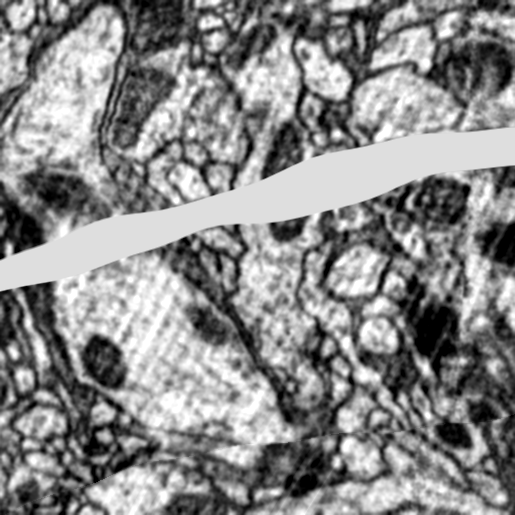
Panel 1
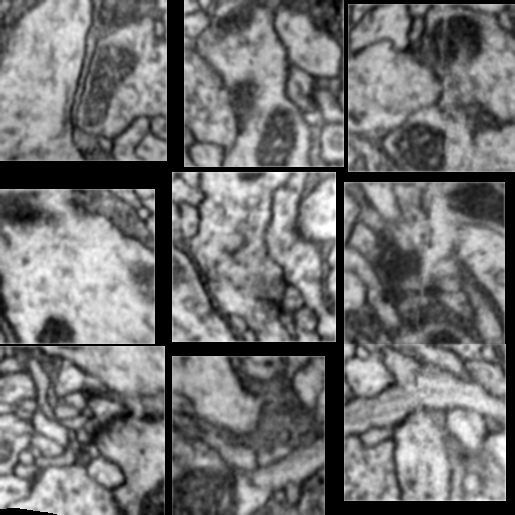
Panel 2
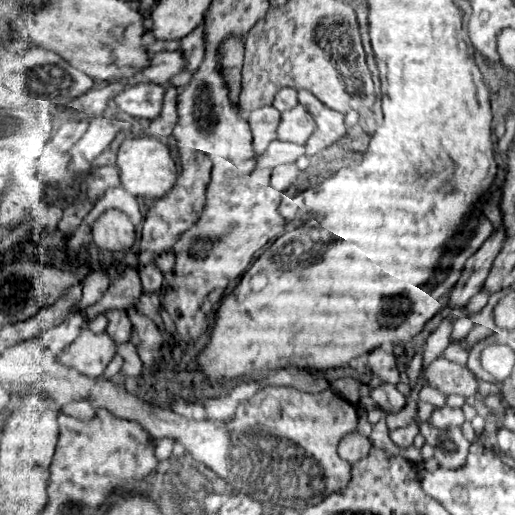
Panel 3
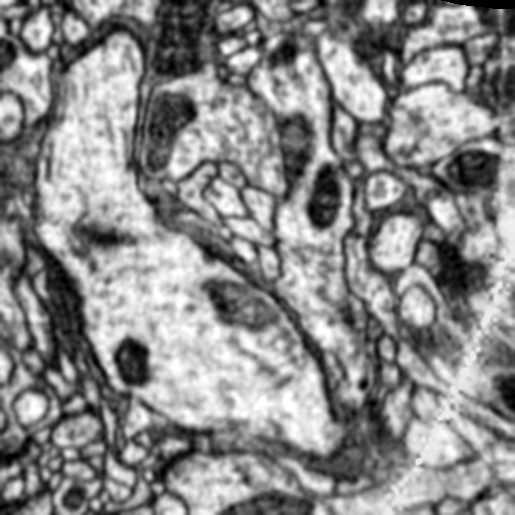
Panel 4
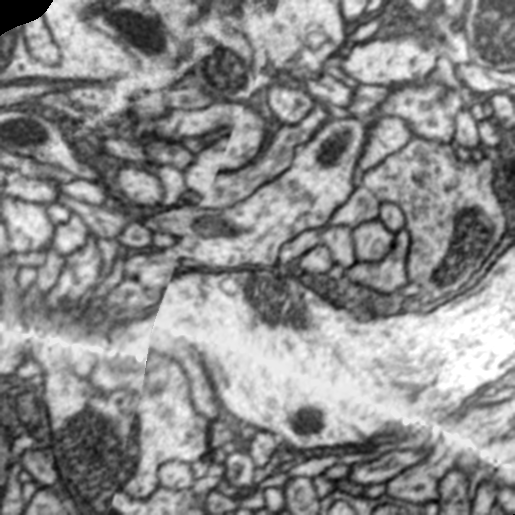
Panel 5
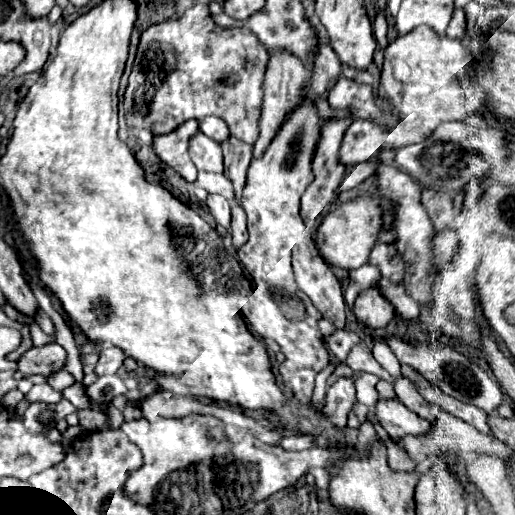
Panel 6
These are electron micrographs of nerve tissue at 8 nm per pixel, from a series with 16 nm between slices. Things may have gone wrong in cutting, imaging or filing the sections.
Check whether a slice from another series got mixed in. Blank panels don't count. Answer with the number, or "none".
none

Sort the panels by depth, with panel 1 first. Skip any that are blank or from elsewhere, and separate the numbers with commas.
1, 2, 4, 3, 5, 6

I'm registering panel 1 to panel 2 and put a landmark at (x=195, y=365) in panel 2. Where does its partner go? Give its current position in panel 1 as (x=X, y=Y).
(x=243, y=401)

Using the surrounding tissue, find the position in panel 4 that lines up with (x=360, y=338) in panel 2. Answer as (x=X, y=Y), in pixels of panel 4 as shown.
(x=435, y=360)

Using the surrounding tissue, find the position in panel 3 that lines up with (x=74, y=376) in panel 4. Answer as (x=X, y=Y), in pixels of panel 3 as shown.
(x=457, y=329)

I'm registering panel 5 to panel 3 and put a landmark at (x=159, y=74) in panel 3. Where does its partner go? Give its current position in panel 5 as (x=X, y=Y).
(x=319, y=94)

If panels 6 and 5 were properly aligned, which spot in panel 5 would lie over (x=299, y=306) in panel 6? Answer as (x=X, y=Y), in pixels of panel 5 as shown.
(x=204, y=220)

